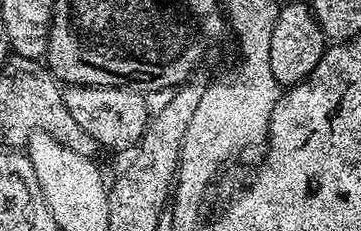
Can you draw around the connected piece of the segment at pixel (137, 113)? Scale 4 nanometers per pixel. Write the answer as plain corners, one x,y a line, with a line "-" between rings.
72,86
62,95
68,112
72,112
72,120
76,120
99,147
127,151
137,147
146,131
148,110
146,114
146,102
141,97
145,98
133,89
117,86

